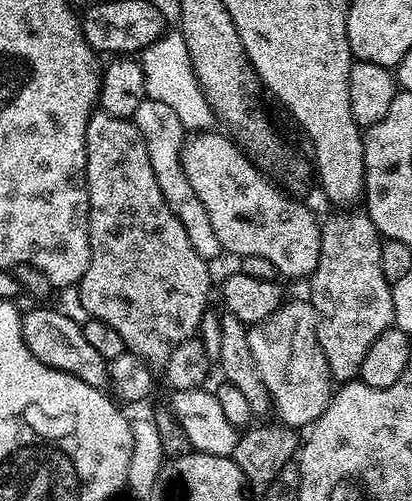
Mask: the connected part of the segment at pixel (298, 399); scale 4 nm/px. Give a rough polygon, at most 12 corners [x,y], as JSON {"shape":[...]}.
{"shape":[[311,300],[247,326],[282,425],[307,427],[334,378]]}

